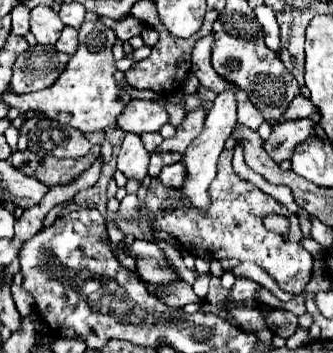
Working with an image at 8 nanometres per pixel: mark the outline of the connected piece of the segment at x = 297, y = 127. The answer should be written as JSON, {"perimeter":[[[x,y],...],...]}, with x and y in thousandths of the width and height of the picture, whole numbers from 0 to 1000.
{"perimeter":[[[889,337],[889,343],[853,343],[841,354],[823,354],[811,388],[793,399],[793,428],[829,462],[871,450],[889,411],[931,388],[931,371],[937,371],[931,337]]]}

